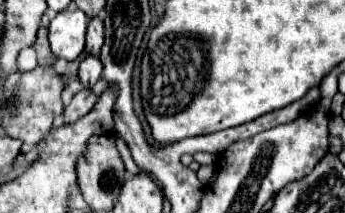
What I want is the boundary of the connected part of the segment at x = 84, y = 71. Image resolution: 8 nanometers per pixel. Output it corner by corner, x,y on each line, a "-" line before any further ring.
88,55
82,63
80,63
80,81
84,87
92,87
102,73
102,63
98,57

